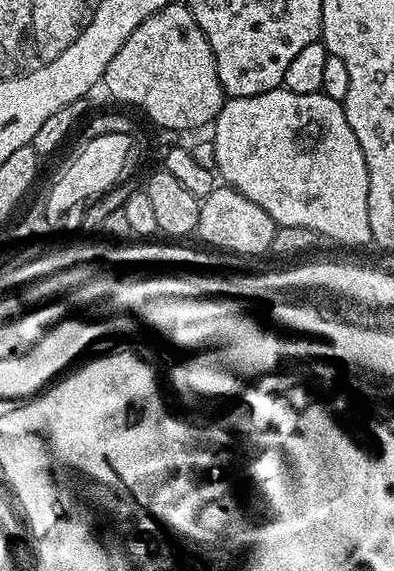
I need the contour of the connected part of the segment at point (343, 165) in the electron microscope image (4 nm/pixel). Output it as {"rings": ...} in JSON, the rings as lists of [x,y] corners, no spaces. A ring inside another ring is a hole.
{"rings":[[[281,86],[272,91],[257,93],[253,97],[228,98],[220,109],[213,124],[215,130],[215,163],[214,170],[218,178],[226,186],[232,187],[237,193],[249,197],[253,205],[261,205],[269,217],[280,227],[301,225],[301,229],[313,229],[324,240],[332,239],[343,247],[363,247],[372,242],[369,229],[369,169],[365,165],[365,153],[361,153],[361,145],[357,145],[357,137],[353,129],[349,129],[349,121],[343,112],[343,104],[333,101],[333,97],[322,93],[293,93]]]}

